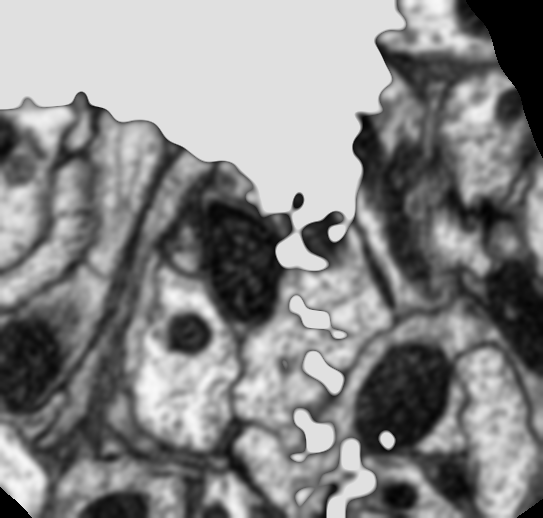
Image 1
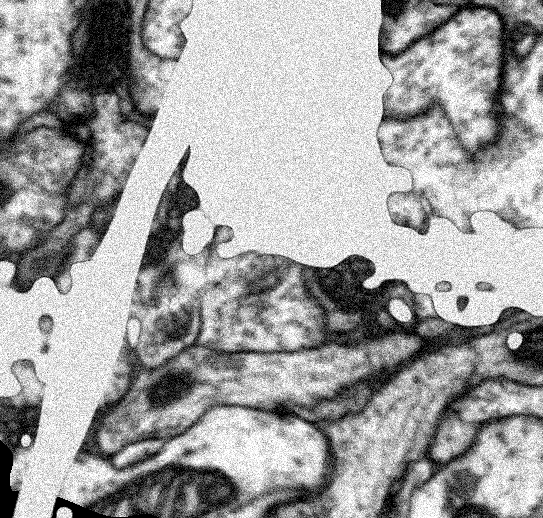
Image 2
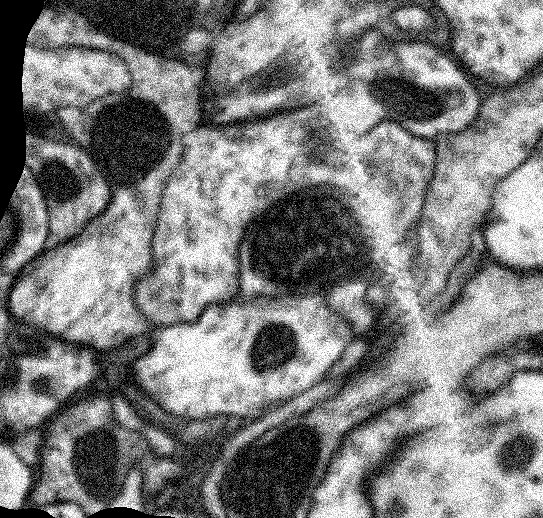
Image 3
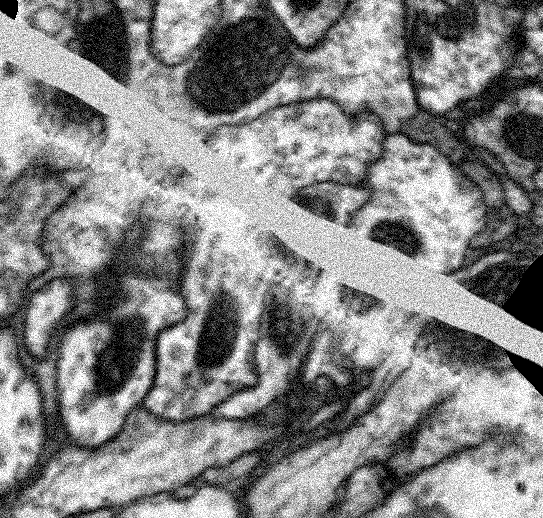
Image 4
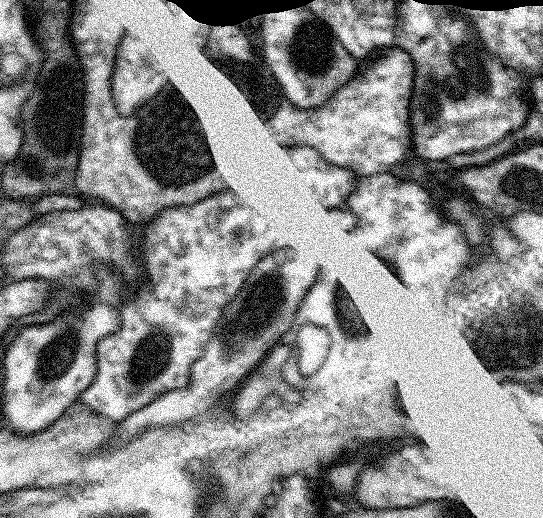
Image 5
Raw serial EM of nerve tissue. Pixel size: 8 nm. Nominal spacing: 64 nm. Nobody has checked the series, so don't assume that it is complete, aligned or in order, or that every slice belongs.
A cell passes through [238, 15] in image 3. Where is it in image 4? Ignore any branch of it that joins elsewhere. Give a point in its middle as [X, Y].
[76, 178]

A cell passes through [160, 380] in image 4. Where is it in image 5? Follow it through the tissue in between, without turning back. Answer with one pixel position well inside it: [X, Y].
[193, 260]

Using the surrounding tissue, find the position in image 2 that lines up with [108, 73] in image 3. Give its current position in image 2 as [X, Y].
[165, 32]

